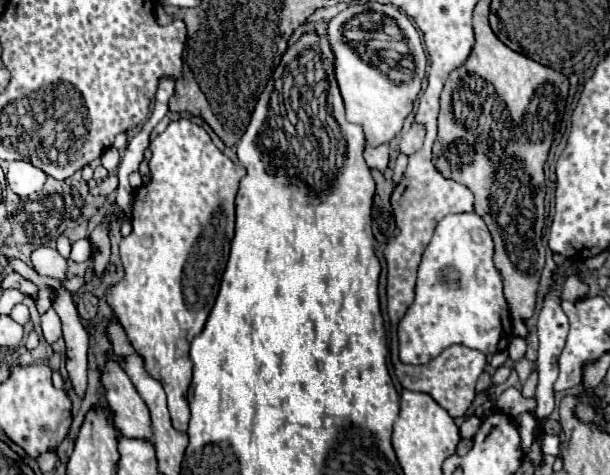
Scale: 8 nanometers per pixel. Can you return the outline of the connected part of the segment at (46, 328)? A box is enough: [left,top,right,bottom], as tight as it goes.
[41,309,61,343]

